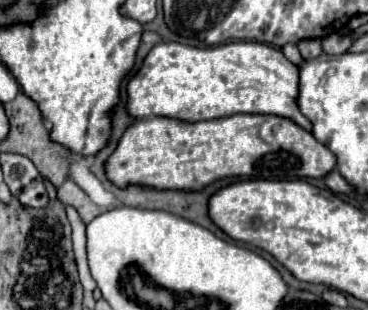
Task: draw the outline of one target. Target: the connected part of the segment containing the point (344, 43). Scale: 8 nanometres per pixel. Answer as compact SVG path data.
M333 33L333 35L327 35L323 39L323 53L327 53L327 55L343 55L349 49L349 45L351 45L349 37Z

